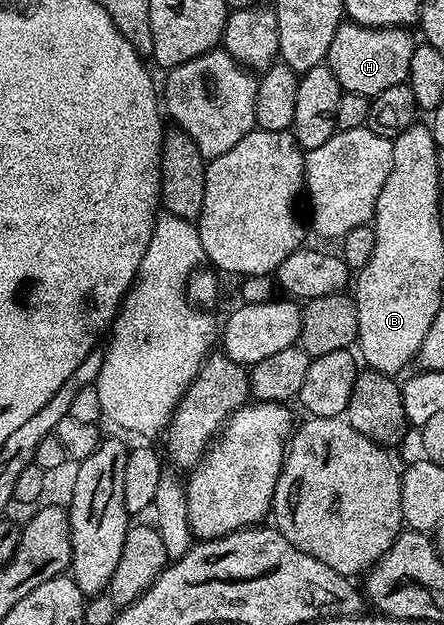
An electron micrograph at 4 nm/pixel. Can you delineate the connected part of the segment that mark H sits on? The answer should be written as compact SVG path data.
M351 19L341 23L334 31L326 58L326 64L330 71L334 71L334 79L338 79L341 90L371 99L386 91L386 87L405 84L410 71L410 59L414 59L417 47L417 42L412 41L408 33L411 32L404 27L375 29Z

